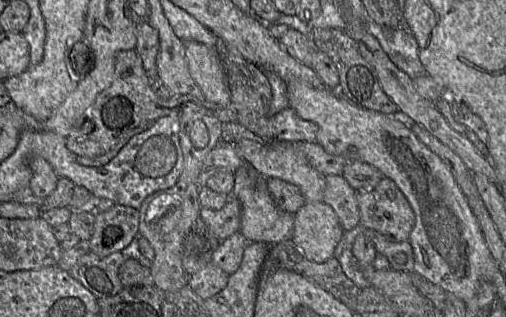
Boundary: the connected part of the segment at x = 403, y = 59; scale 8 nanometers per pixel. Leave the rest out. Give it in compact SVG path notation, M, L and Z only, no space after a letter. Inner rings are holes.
M369 21L368 29L378 38L391 61L412 80L425 74L417 41L407 28L383 30L376 23Z

